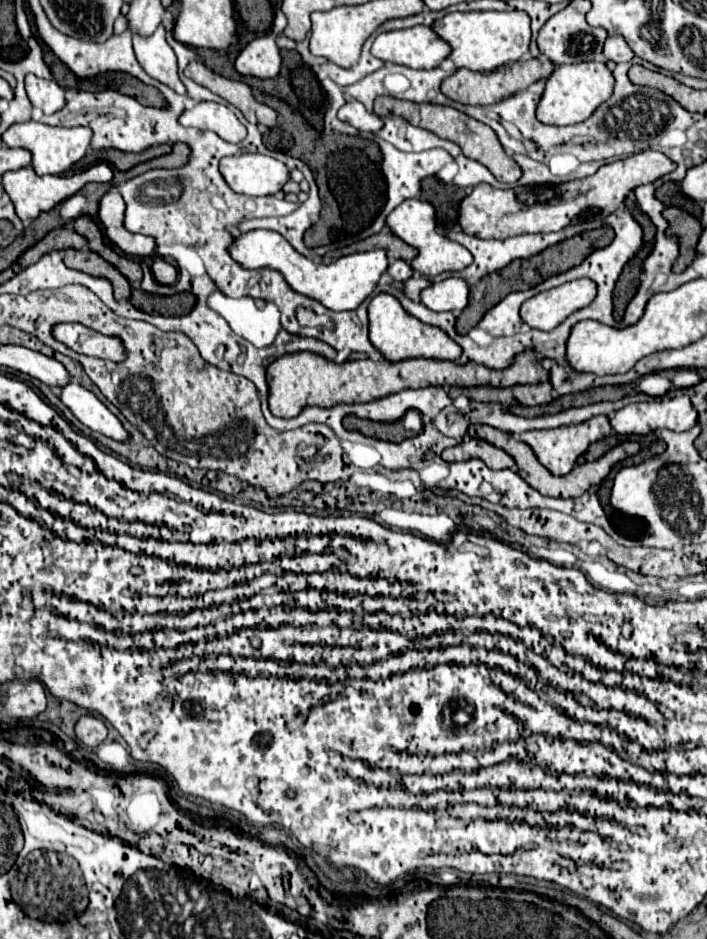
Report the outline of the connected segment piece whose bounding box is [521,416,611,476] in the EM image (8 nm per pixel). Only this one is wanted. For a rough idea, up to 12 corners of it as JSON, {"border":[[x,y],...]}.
{"border":[[605,416],[523,432],[537,460],[555,476],[573,470],[589,444],[611,436]]}

